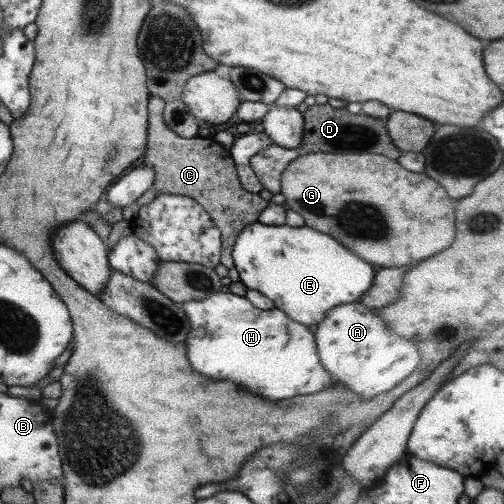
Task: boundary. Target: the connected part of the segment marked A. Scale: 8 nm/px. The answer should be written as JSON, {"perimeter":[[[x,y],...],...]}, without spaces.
{"perimeter":[[[357,302],[343,304],[325,313],[314,333],[321,366],[338,384],[354,392],[359,400],[369,400],[391,390],[419,364],[419,354],[413,341],[391,332],[379,317],[377,309]]]}

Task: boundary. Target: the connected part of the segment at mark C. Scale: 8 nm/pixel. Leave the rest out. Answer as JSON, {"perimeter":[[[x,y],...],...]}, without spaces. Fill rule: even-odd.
{"perimeter":[[[149,97],[147,101],[146,147],[143,162],[152,170],[152,186],[157,195],[171,194],[192,198],[198,202],[220,232],[220,263],[233,268],[231,249],[242,226],[258,221],[259,213],[270,203],[258,194],[241,188],[229,151],[212,138],[181,138],[162,119],[165,101]]]}

